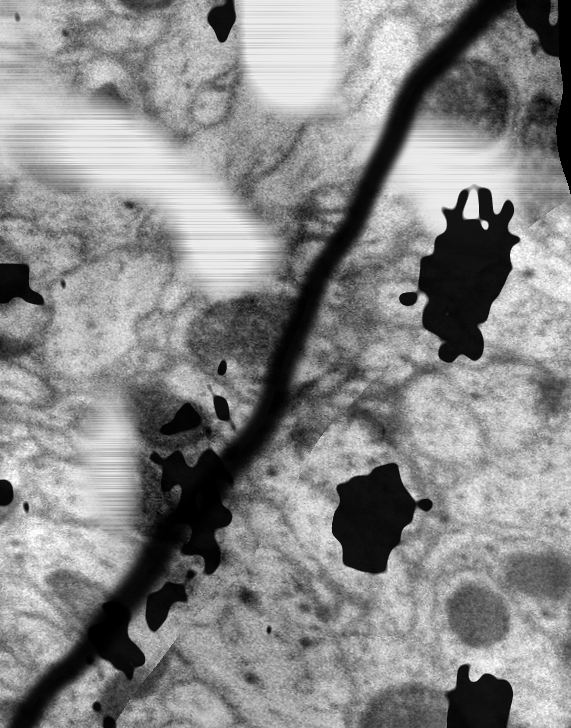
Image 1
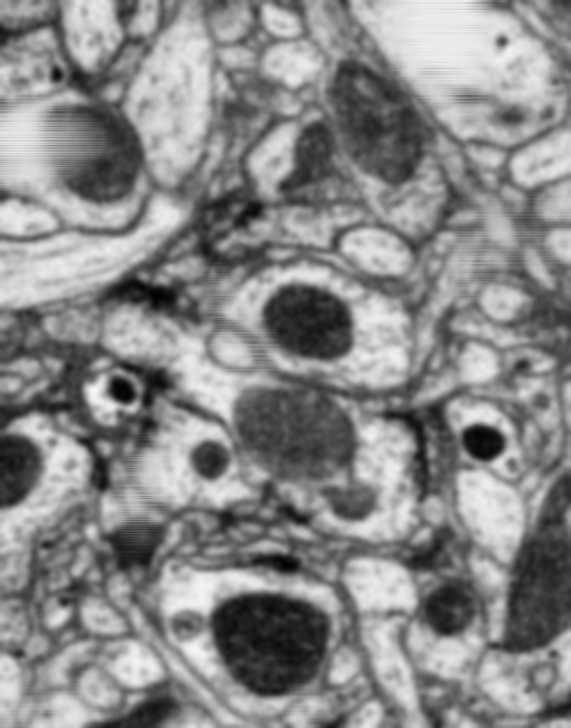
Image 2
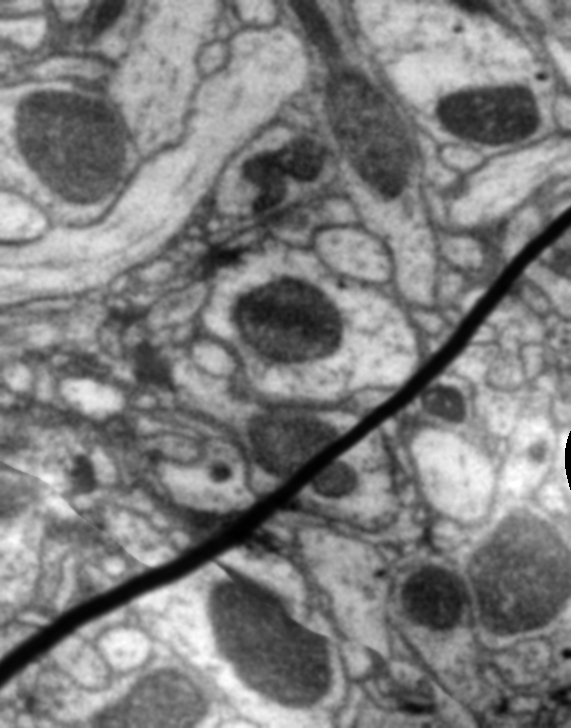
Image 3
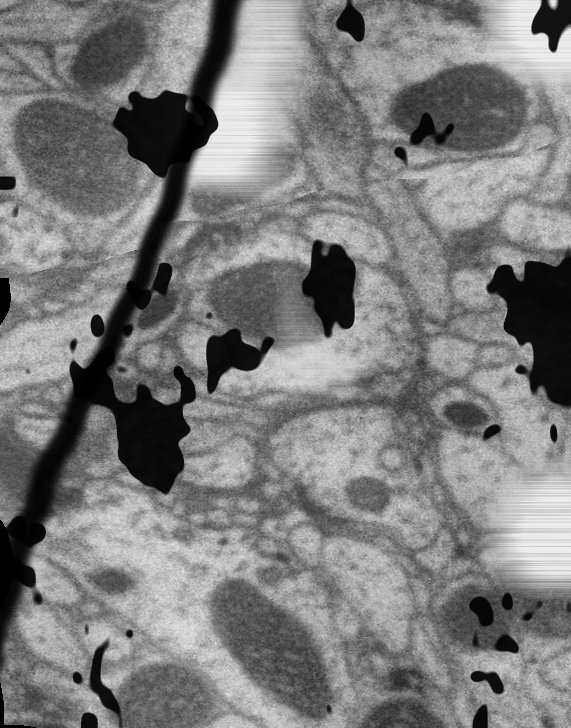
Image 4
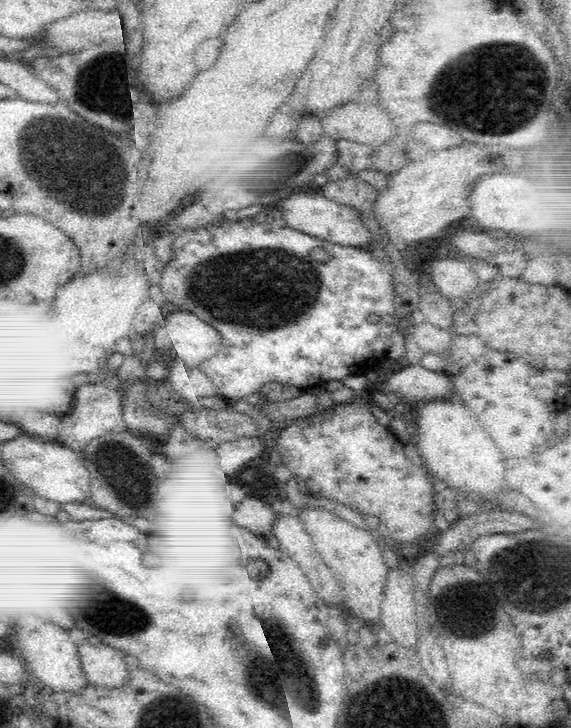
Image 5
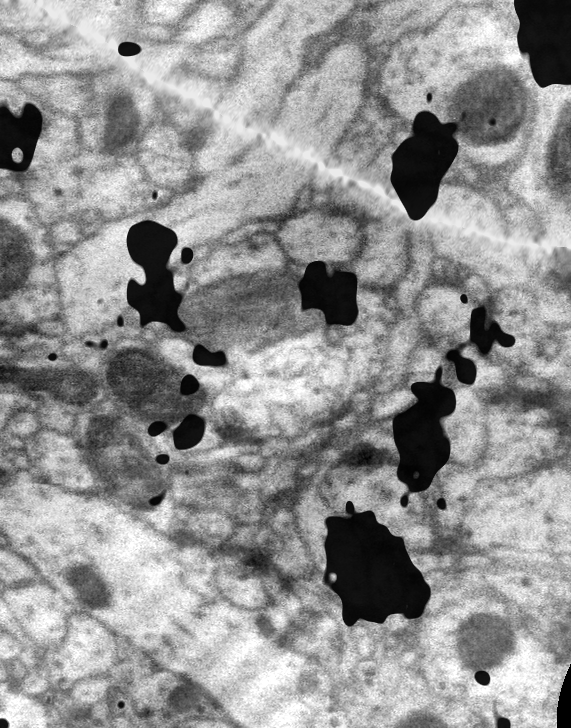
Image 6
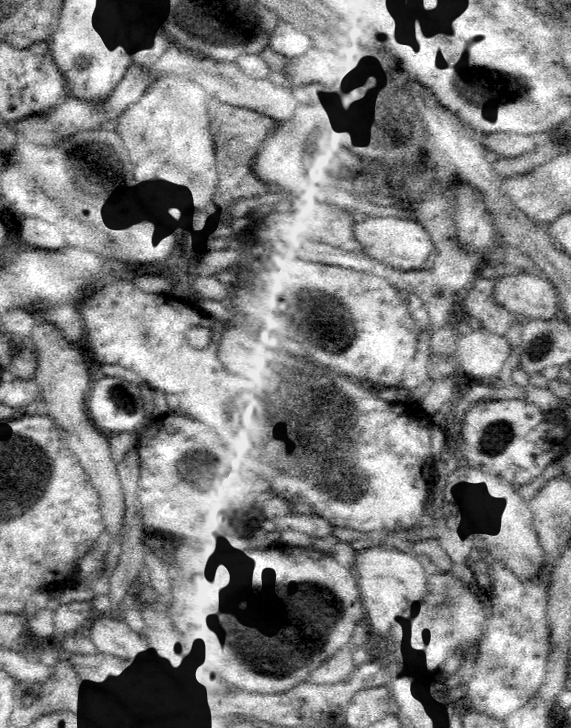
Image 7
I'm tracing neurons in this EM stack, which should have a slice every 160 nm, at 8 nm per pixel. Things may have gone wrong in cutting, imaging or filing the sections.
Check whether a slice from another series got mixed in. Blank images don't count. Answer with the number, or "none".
none

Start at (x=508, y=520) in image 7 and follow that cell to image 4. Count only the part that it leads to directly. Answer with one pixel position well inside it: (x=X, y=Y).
(x=493, y=491)

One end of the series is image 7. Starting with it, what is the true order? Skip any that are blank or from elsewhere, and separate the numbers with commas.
7, 2, 3, 4, 5, 1, 6

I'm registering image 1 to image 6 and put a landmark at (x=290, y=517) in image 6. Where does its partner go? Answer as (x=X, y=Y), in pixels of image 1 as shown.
(x=237, y=508)

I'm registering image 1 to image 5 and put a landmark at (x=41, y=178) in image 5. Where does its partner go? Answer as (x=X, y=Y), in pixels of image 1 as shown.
(x=37, y=179)

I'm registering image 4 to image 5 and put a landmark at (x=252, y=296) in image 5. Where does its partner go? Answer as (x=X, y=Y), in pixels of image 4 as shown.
(x=252, y=306)

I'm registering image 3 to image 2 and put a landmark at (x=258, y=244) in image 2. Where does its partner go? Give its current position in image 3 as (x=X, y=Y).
(x=248, y=244)

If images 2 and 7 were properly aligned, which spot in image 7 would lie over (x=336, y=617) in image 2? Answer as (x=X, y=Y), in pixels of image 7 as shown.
(x=338, y=606)

